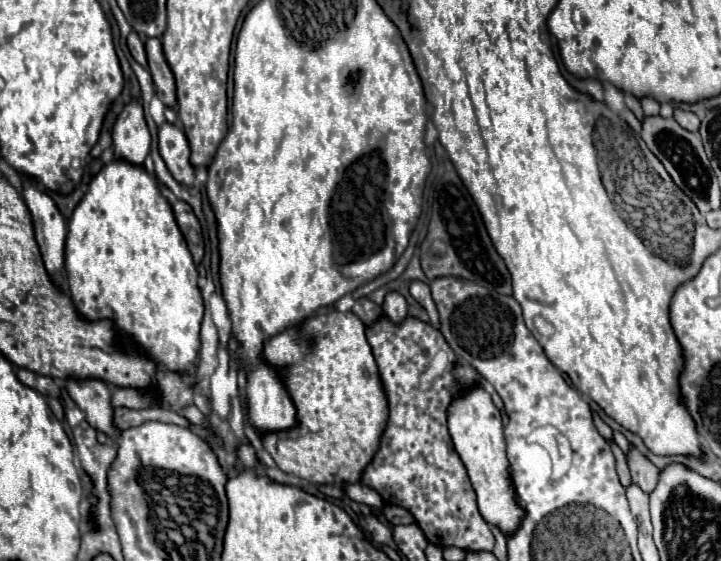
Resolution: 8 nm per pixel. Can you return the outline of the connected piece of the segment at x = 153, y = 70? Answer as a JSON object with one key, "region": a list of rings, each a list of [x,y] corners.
{"region":[[[158,38],[146,40],[146,54],[148,54],[148,66],[150,74],[156,84],[156,96],[160,102],[168,108],[176,108],[176,84],[174,84],[174,74],[166,62],[166,56],[162,52],[162,44]]]}

